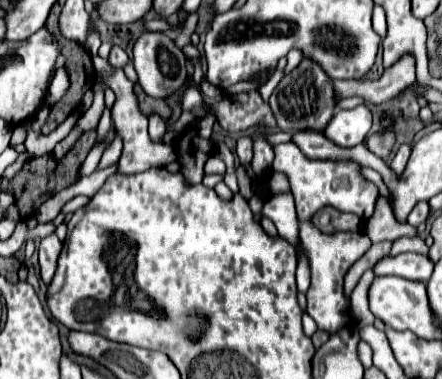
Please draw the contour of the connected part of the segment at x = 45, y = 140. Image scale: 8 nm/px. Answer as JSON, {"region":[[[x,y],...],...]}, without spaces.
{"region":[[[70,115],[70,117],[68,117],[68,119],[66,119],[58,129],[54,129],[50,135],[38,135],[38,133],[34,133],[34,131],[32,131],[30,123],[26,123],[28,137],[26,137],[24,145],[26,145],[28,153],[30,153],[32,157],[40,157],[40,155],[52,153],[54,145],[56,145],[58,141],[62,141],[62,139],[70,133],[70,129],[72,129],[72,125],[74,125],[74,123],[76,123],[76,115]]]}

